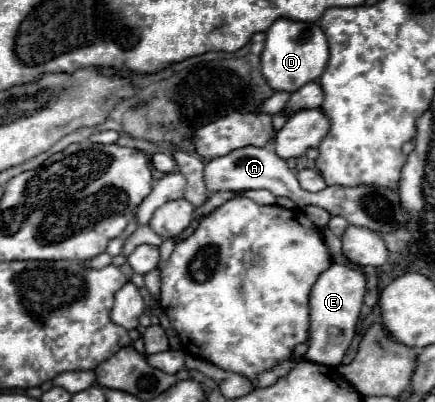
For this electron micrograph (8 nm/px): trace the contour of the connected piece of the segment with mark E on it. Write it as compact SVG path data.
M333 263L323 271L309 295L309 349L305 359L311 363L337 367L343 361L347 347L355 335L355 323L361 313L365 295L365 275L359 269Z

